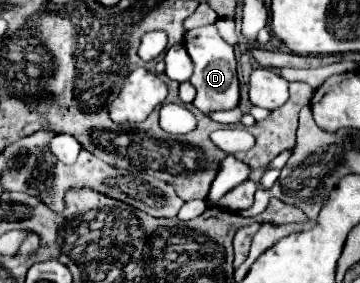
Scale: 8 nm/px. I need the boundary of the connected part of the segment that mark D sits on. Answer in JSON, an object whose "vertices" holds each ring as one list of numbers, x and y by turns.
{"vertices":[[203,26,203,28,189,30,185,34,185,48,195,64,195,72,189,80,196,90,196,97,192,104,207,116,217,110,237,108,237,104,239,104,239,78,237,78,237,62,235,62,233,46,229,46,217,34,215,26]]}

